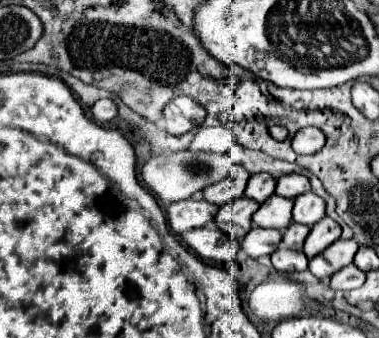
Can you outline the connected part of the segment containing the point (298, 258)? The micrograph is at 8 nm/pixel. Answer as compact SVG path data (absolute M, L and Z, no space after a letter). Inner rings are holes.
M279 247L271 255L273 267L281 273L293 273L293 271L305 271L307 269L307 257L301 251L285 251L285 247Z

